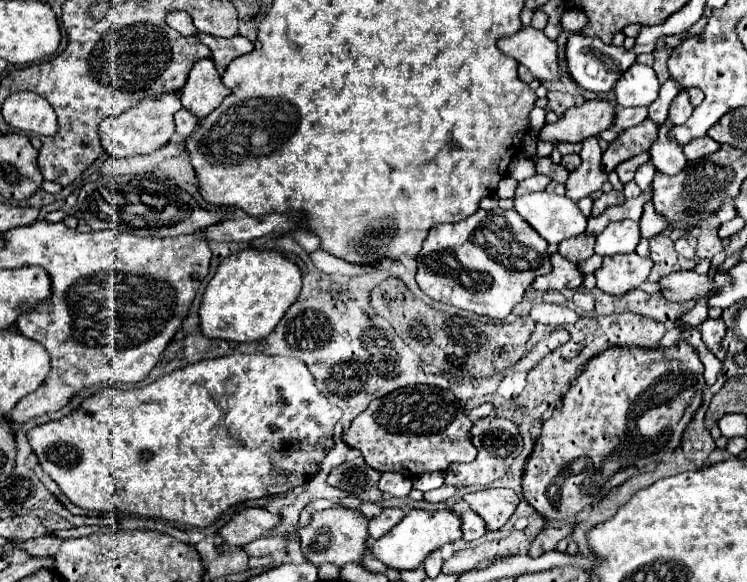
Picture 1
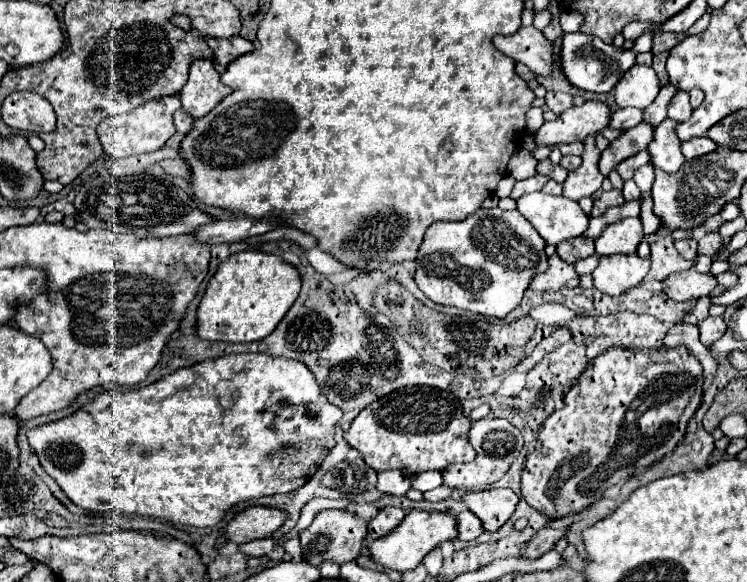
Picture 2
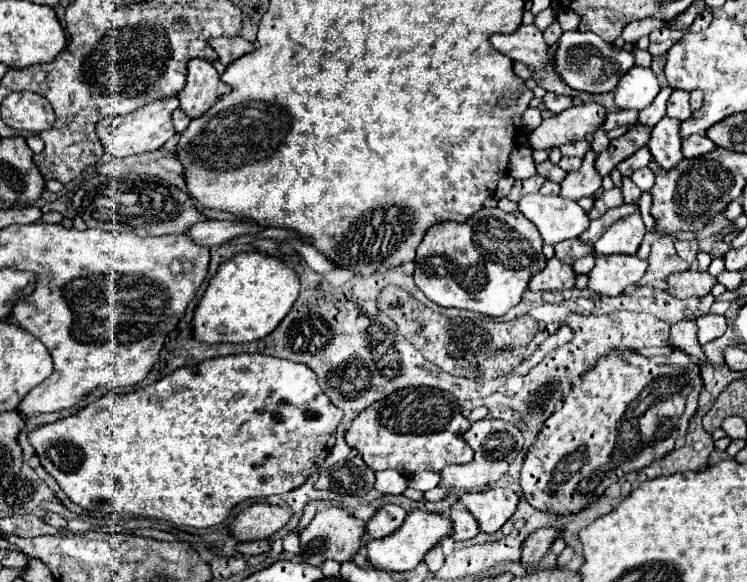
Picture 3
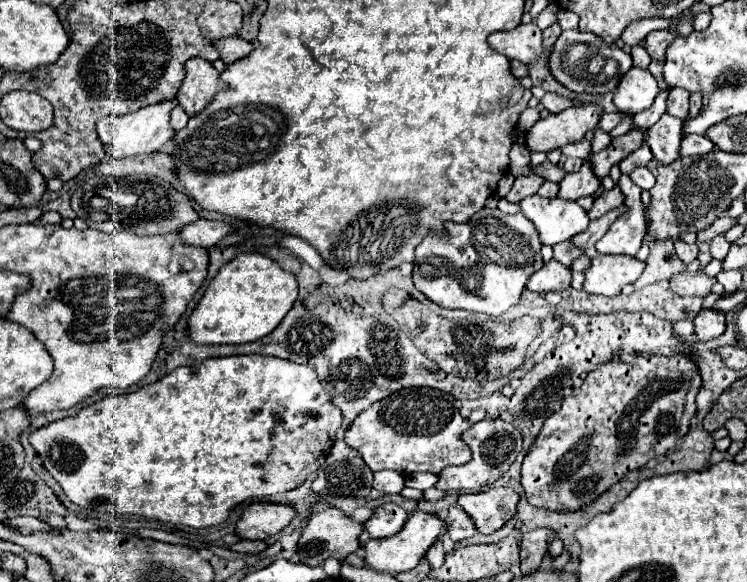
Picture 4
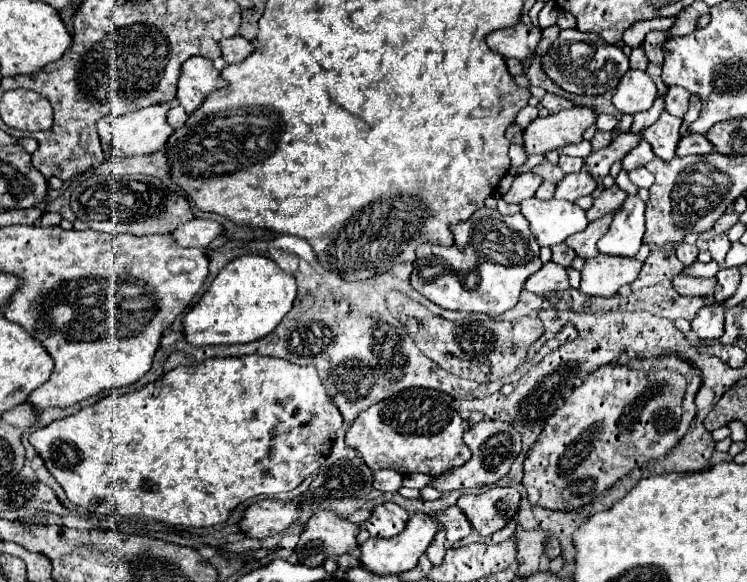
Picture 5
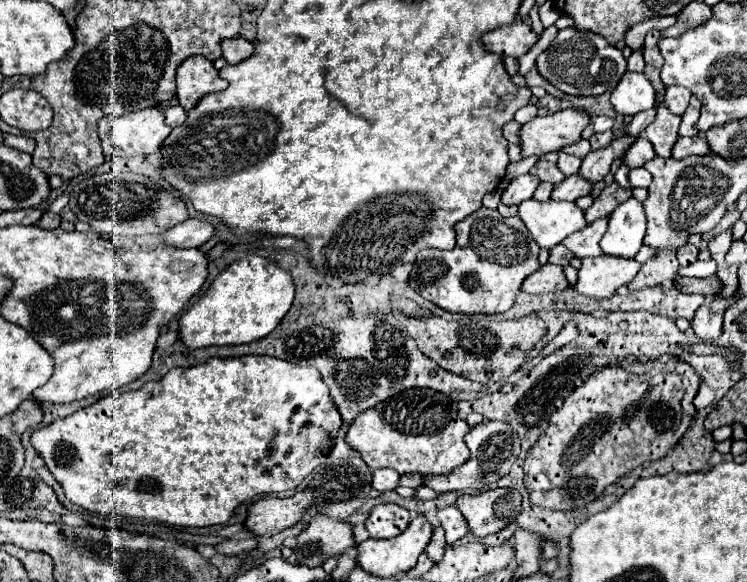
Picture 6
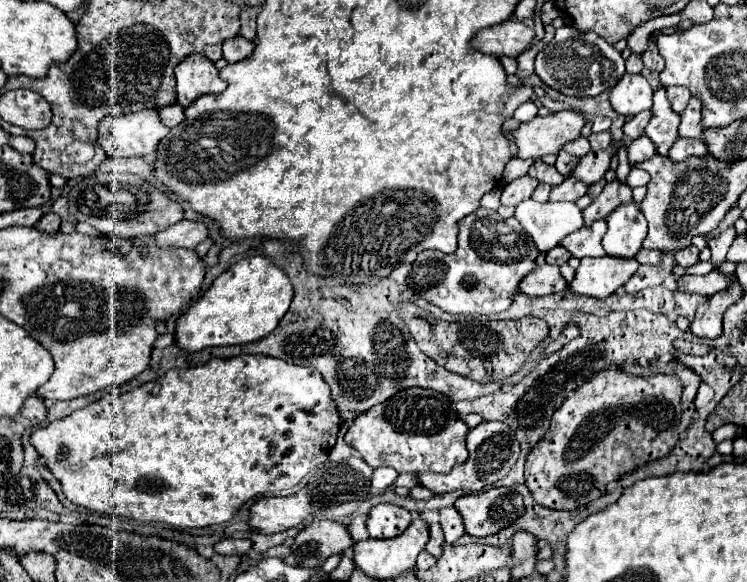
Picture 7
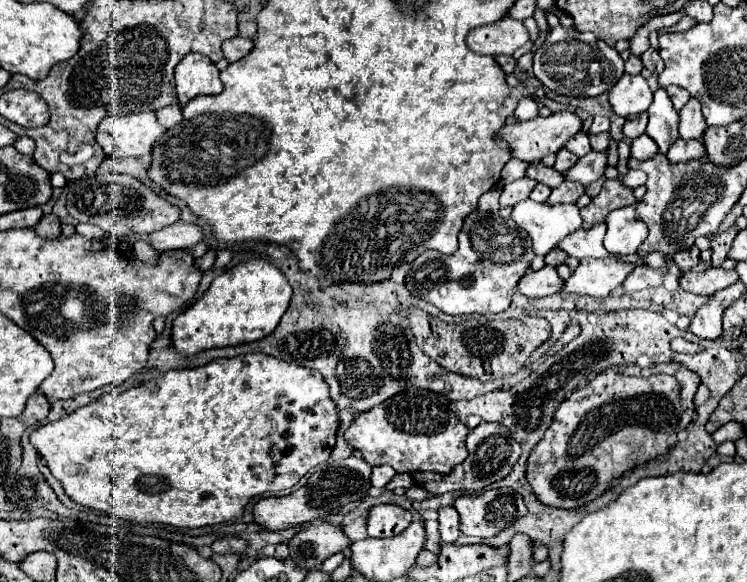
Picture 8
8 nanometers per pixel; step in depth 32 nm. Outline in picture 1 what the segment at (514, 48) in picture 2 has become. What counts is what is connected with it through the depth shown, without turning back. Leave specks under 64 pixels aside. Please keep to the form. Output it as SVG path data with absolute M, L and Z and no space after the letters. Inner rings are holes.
M526 26L514 36L498 40L498 46L504 54L512 56L518 64L526 66L536 80L540 82L560 80L558 44L556 40L550 40L542 30Z

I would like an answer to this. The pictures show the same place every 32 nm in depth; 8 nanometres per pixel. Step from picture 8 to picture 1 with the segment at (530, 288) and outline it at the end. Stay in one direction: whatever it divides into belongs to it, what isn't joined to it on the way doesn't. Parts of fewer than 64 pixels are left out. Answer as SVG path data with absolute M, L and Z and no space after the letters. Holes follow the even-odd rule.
M560 254L550 256L552 272L546 276L538 276L534 280L536 290L562 290L562 288L580 288L584 282L584 274L580 272L578 264L566 260Z

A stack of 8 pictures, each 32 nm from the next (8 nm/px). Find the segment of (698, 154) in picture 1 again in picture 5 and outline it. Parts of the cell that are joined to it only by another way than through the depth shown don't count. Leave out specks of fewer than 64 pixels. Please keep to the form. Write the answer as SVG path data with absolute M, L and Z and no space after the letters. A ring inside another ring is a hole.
M690 134L690 136L684 136L678 144L678 156L688 156L688 154L708 154L712 152L712 144L700 136L700 134Z

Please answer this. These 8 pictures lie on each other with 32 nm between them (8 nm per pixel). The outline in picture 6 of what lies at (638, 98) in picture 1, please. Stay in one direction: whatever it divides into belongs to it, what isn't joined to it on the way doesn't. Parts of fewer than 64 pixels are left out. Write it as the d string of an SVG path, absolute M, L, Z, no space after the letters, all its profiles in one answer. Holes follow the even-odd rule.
M626 72L620 80L620 84L612 92L612 106L620 114L638 114L642 110L648 110L654 106L656 90L652 82L642 72Z

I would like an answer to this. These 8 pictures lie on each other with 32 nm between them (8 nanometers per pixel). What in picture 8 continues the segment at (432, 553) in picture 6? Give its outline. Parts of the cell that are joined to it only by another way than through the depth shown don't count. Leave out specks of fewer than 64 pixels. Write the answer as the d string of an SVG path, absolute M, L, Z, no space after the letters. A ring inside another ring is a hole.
M424 520L426 524L426 530L428 530L428 540L426 540L426 550L434 552L434 554L440 554L440 532L438 532L438 522L432 522L432 520Z

